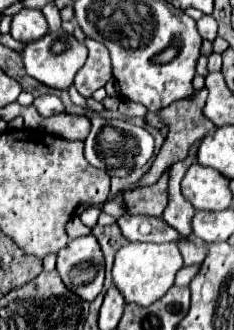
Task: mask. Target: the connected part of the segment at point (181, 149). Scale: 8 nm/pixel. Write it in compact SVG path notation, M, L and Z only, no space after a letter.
M203 87L201 91L195 91L191 97L183 99L183 101L177 101L177 103L171 103L169 107L165 107L165 109L159 111L159 117L161 117L163 125L169 127L169 131L167 131L165 143L163 143L161 151L157 153L151 169L141 177L141 185L153 185L153 183L157 183L159 177L165 173L165 169L169 169L177 161L183 161L189 155L189 149L191 149L191 145L195 141L203 139L207 133L211 133L215 129L215 125L203 115L205 101L207 101L207 89Z

